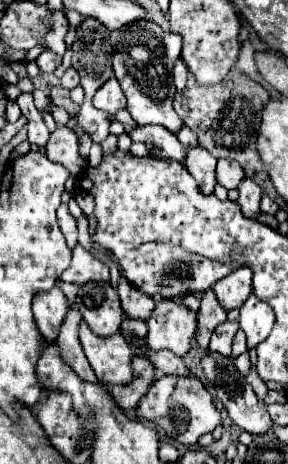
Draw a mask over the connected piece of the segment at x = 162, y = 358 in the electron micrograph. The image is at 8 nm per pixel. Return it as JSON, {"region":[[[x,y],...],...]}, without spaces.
{"region":[[[142,345],[142,351],[148,353],[152,357],[152,363],[154,367],[158,367],[162,373],[174,373],[174,375],[188,375],[190,369],[184,365],[182,357],[178,355],[172,355],[168,351],[160,351],[160,353],[154,353],[150,347]]]}

